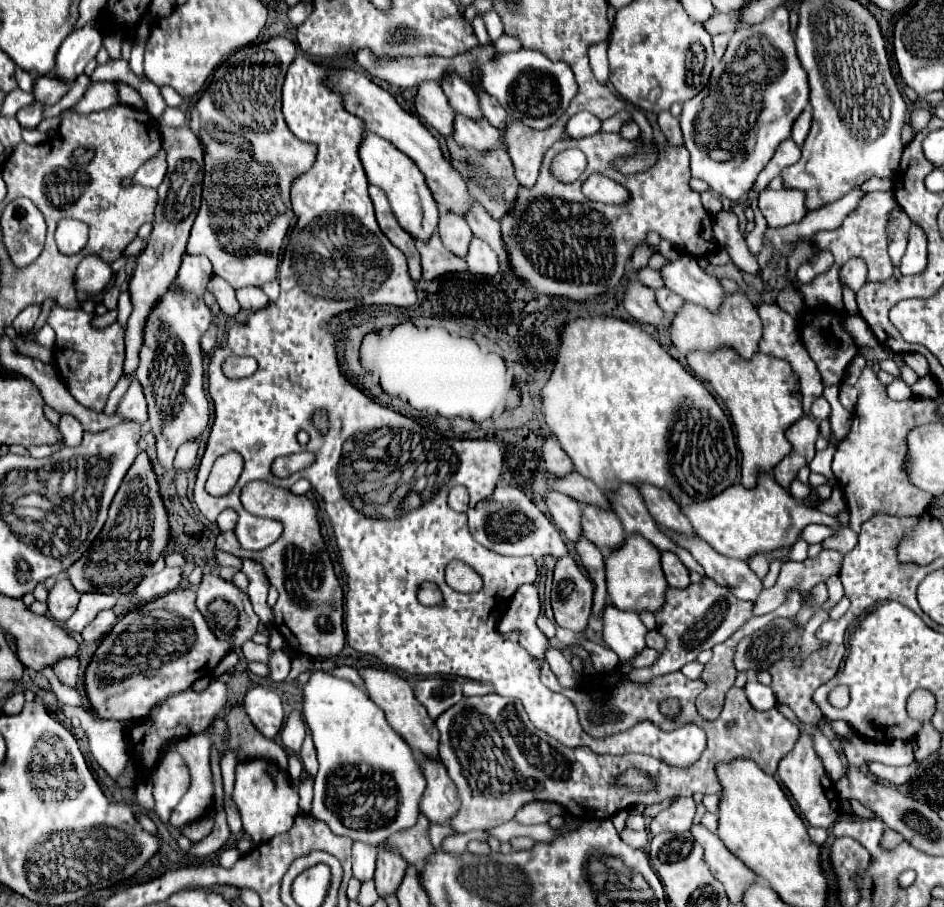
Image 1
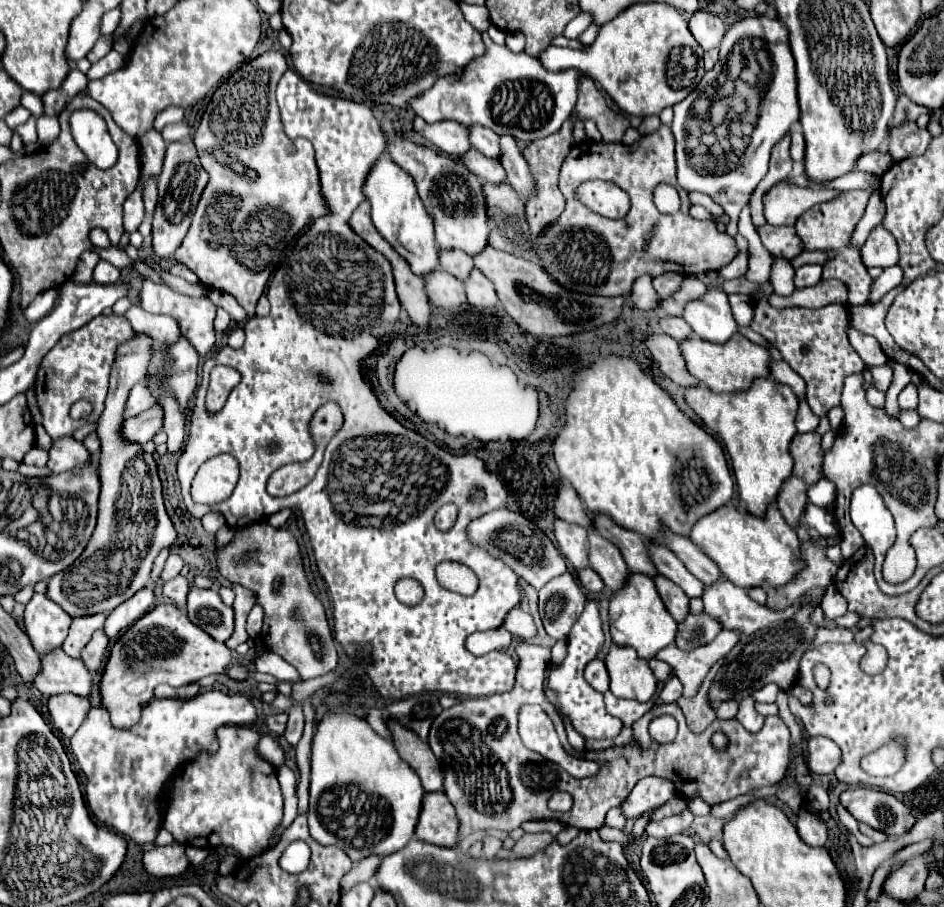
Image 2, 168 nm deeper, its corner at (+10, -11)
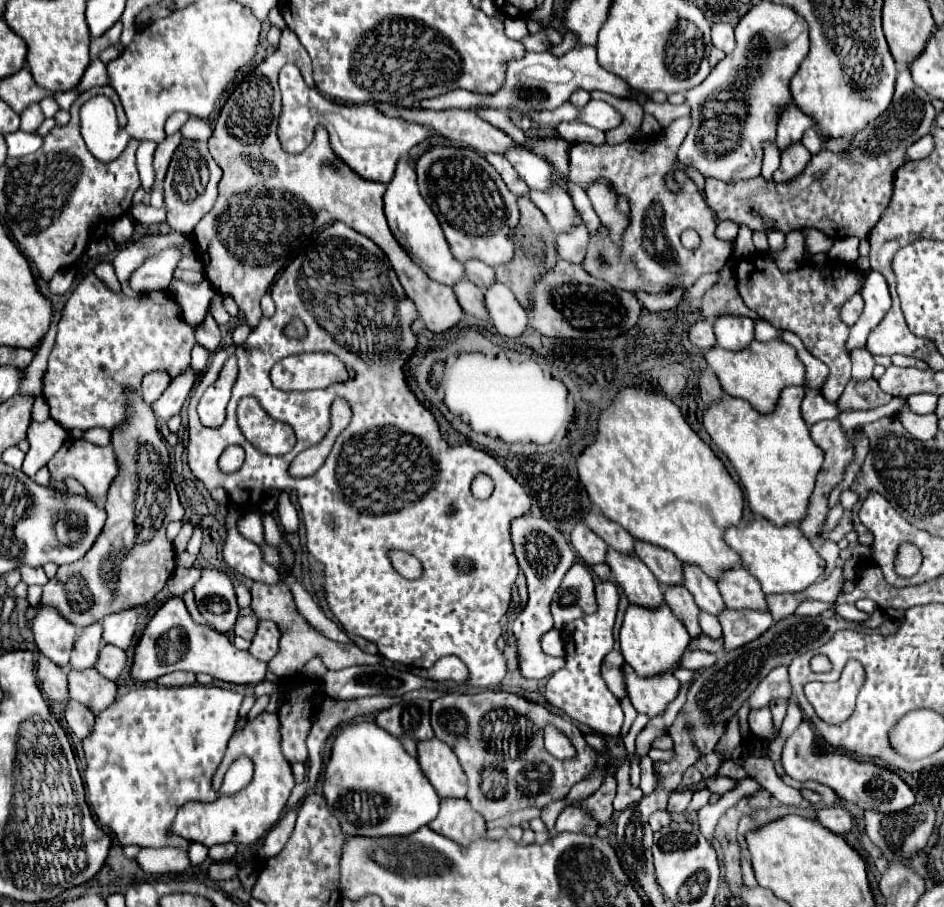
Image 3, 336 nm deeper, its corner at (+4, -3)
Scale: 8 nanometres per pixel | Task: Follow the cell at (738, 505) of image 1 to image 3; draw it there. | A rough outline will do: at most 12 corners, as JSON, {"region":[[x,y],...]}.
{"region":[[765,518],[723,540],[765,594],[801,592],[825,562],[795,524]]}

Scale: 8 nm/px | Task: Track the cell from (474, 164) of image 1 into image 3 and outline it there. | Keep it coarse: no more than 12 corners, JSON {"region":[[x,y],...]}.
{"region":[[517,198],[515,256],[497,266],[523,306],[555,264],[555,234],[529,198]]}

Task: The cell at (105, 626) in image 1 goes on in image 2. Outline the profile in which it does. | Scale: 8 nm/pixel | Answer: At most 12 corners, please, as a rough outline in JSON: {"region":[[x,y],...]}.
{"region":[[97,630],[83,648],[81,660],[91,672],[103,670],[109,638]]}

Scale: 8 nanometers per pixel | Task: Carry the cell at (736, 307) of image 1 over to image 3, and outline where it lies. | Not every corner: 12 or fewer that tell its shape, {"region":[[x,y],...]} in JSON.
{"region":[[753,340],[703,354],[725,394],[759,412],[783,386],[803,386],[795,348]]}

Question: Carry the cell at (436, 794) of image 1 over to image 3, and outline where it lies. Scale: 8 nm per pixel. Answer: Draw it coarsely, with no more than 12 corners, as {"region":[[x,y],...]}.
{"region":[[443,798],[429,828],[465,846],[485,838],[465,798]]}

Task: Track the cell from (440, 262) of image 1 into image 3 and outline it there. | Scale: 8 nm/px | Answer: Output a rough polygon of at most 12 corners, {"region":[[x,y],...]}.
{"region":[[461,278],[453,284],[465,314],[489,320],[483,290]]}

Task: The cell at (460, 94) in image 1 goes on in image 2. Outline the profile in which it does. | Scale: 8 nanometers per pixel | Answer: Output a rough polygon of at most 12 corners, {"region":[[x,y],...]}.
{"region":[[483,126],[469,128],[473,148],[499,160],[499,136]]}

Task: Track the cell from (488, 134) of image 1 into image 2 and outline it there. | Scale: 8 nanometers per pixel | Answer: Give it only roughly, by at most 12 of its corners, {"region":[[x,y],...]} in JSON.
{"region":[[471,148],[463,154],[465,164],[483,182],[501,184],[507,174],[501,162]]}

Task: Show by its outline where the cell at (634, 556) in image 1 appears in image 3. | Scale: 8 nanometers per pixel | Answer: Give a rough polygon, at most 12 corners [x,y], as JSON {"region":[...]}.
{"region":[[629,604],[621,654],[639,676],[673,672],[691,636],[667,604]]}

